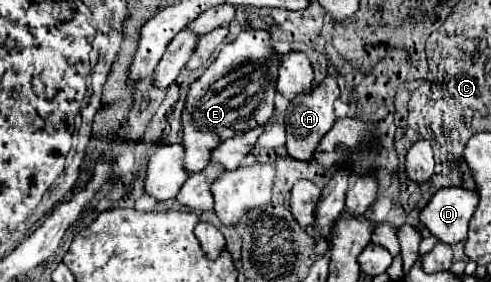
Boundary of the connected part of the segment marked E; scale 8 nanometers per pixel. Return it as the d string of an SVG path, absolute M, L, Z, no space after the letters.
M245 30L235 38L235 42L225 44L205 74L191 84L187 110L181 118L185 134L185 168L191 174L201 172L207 166L211 152L221 142L269 122L273 114L279 62L281 58L273 48L271 34L267 30Z

